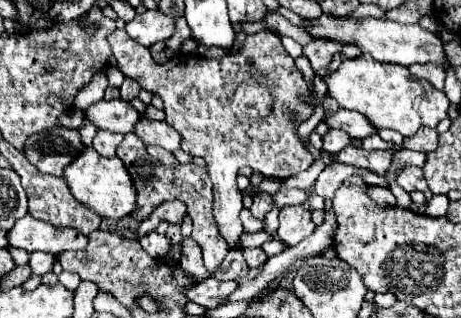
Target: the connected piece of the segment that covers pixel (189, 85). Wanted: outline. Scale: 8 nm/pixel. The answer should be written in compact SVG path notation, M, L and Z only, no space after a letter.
M269 29L247 35L243 47L235 55L223 55L221 59L207 59L201 55L177 55L163 65L155 63L149 49L139 45L137 41L131 41L125 31L113 31L111 35L107 35L107 41L117 61L117 69L121 69L125 77L137 81L141 89L163 99L167 123L183 135L181 149L193 157L203 157L207 161L207 173L213 181L215 195L213 215L219 225L219 233L225 237L229 247L235 249L243 233L243 223L239 219L239 213L243 209L243 194L236 182L237 169L247 165L257 173L263 173L265 177L285 179L305 171L313 163L313 155L305 151L297 129L313 115L315 107L309 101L311 91L303 79L303 73L297 69L295 59L285 51L279 35Z

